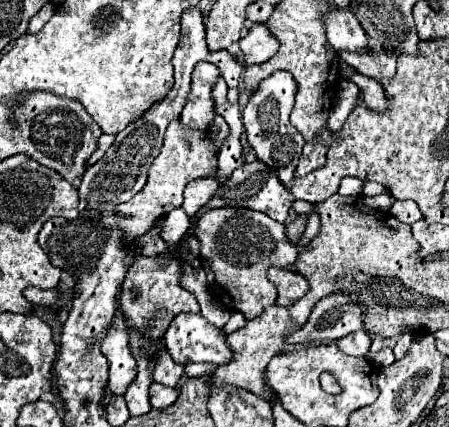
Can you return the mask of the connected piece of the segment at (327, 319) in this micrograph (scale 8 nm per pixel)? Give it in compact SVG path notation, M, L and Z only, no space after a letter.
M349 292L325 296L313 308L307 324L287 338L287 344L307 344L321 340L339 340L357 330L363 330L365 308L351 302Z

